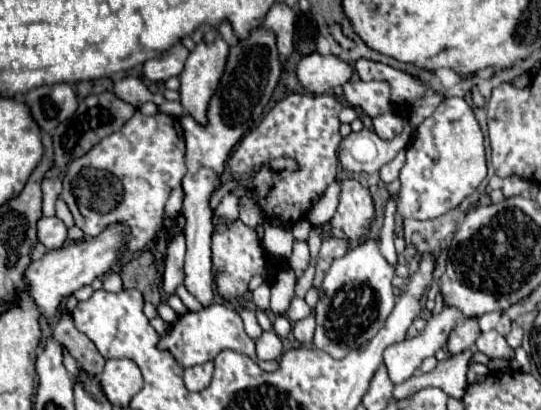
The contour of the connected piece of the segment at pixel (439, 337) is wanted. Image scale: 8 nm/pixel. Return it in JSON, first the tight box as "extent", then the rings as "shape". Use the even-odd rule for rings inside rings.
{"extent":[384,305,460,383],"shape":[[[444,305],[444,309],[438,315],[432,315],[428,319],[422,333],[418,333],[412,339],[404,339],[402,343],[390,345],[384,351],[384,365],[390,373],[392,383],[402,383],[408,377],[412,377],[426,357],[442,349],[458,317],[460,311],[456,307]]]}

